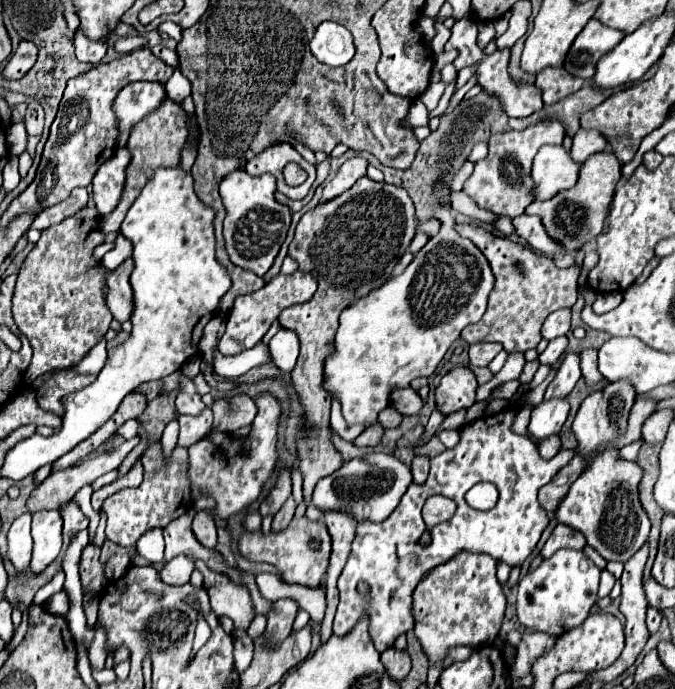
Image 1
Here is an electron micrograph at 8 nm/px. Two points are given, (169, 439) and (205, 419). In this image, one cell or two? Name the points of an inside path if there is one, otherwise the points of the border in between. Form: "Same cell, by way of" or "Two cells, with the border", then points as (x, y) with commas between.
Two cells, with the border (178, 419), (178, 423), (180, 426), (180, 432), (178, 435), (178, 445)

